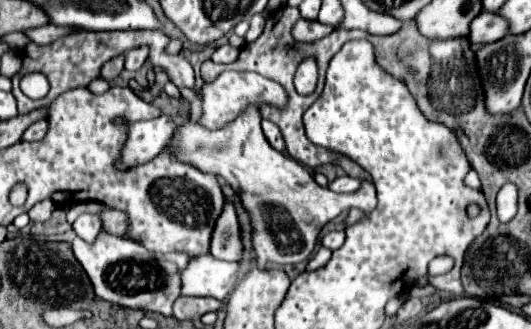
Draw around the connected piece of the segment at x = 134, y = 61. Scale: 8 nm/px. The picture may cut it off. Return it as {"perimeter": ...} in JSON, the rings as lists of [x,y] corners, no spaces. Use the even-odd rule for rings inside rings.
{"perimeter":[[[134,48],[126,54],[126,70],[138,70],[148,58],[146,48]]]}

